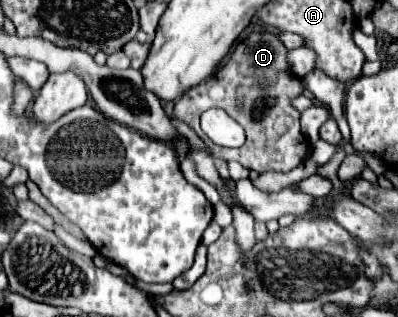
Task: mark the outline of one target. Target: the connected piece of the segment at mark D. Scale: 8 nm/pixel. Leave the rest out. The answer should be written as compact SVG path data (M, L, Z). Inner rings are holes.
M250 32L240 40L228 62L206 82L188 90L174 104L174 118L188 124L208 146L214 158L236 160L256 172L290 172L310 156L310 140L300 130L300 112L292 106L296 96L304 94L302 80L288 66L288 48L272 32ZM208 108L224 108L244 130L246 142L240 148L216 146L200 128L200 114Z

